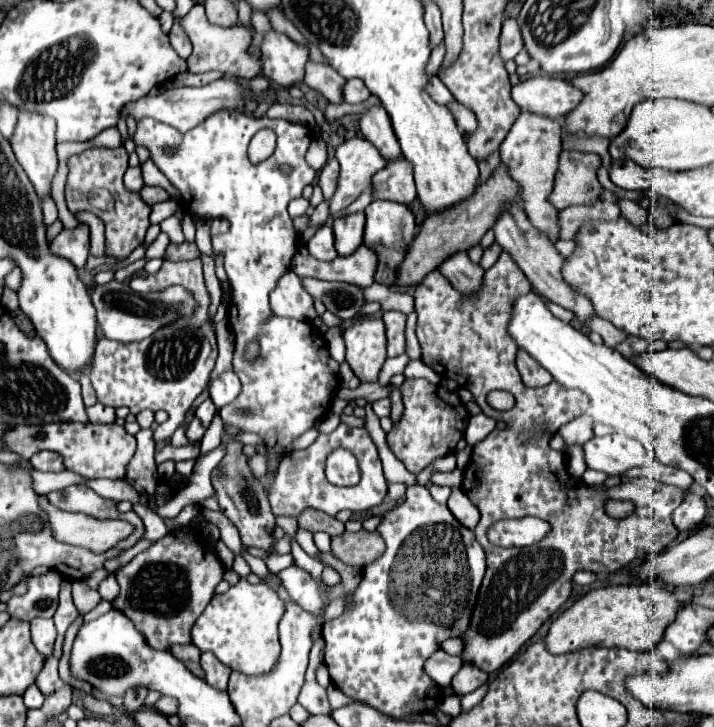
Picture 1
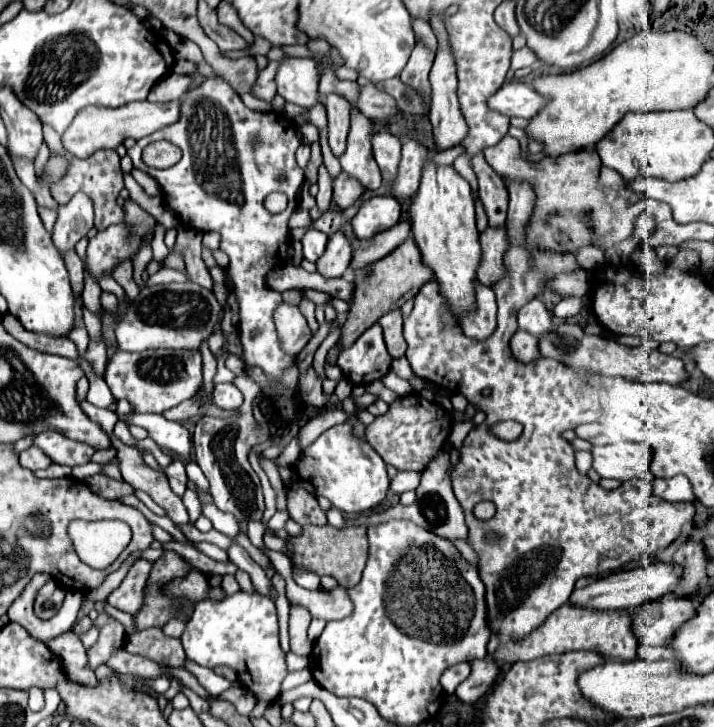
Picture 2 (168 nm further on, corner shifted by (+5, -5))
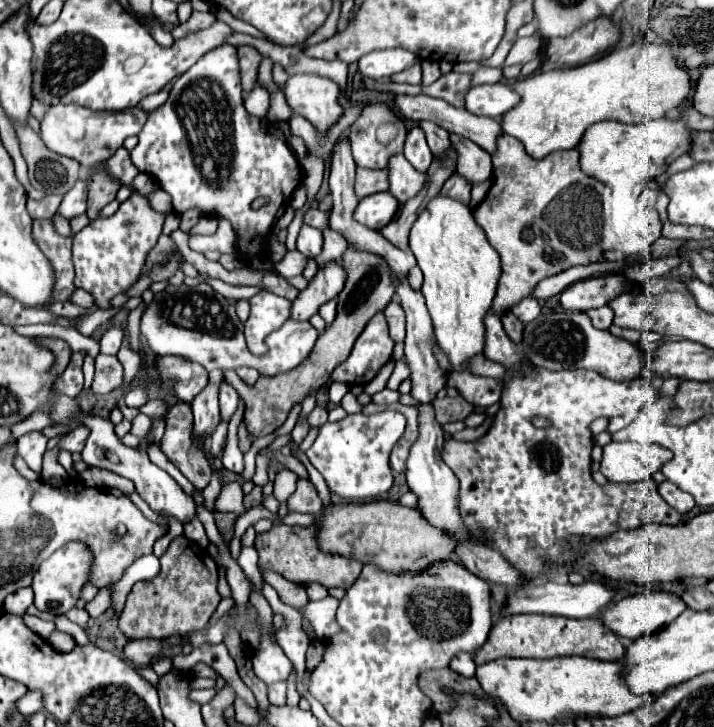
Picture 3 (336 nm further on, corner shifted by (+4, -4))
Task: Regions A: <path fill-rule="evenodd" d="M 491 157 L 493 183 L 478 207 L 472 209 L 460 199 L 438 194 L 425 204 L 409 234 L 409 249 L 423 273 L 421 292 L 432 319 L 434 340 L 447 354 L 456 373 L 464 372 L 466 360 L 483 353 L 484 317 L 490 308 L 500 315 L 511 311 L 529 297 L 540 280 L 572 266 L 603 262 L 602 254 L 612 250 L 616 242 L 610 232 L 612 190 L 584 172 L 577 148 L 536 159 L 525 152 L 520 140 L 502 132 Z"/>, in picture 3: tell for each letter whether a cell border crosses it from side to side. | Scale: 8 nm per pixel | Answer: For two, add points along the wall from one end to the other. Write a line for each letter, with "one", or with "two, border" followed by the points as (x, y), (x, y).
A: two, border (473, 209), (476, 223), (498, 254), (500, 262), (499, 278), (496, 281), (491, 307)

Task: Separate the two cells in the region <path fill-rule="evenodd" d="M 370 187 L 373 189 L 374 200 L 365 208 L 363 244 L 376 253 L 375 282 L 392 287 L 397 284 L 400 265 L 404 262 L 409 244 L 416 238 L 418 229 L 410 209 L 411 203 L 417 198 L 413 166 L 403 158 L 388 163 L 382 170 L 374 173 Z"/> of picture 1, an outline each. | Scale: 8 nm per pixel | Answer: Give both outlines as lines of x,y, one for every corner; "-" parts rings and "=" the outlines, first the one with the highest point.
403,158
388,163
374,173
371,185
373,198
396,202
407,206
417,198
417,188
413,178
413,166
=
374,199
365,208
365,228
363,244
376,253
377,268
374,273
375,282
392,287
399,279
400,265
404,262
409,244
416,238
416,220
410,206

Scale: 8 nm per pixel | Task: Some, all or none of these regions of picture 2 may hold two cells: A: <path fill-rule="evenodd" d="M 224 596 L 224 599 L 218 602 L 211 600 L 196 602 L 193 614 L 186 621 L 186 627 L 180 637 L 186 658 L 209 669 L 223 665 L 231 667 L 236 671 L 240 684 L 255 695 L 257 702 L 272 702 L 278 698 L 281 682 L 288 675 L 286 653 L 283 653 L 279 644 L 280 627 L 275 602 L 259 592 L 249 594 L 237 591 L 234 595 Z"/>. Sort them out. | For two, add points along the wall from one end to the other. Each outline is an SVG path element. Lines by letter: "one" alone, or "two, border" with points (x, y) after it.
A: one

